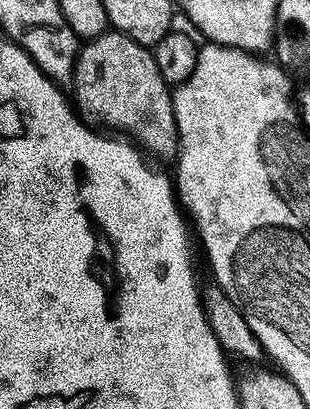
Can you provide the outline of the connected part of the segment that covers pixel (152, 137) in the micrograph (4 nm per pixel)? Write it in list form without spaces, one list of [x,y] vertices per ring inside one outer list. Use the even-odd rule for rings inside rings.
[[[113,29],[95,39],[85,40],[78,48],[78,59],[74,63],[73,87],[73,106],[88,117],[91,124],[121,133],[137,144],[151,160],[173,160],[177,156],[178,126],[174,116],[174,96],[170,84],[160,77],[160,68],[156,66],[151,48]]]

